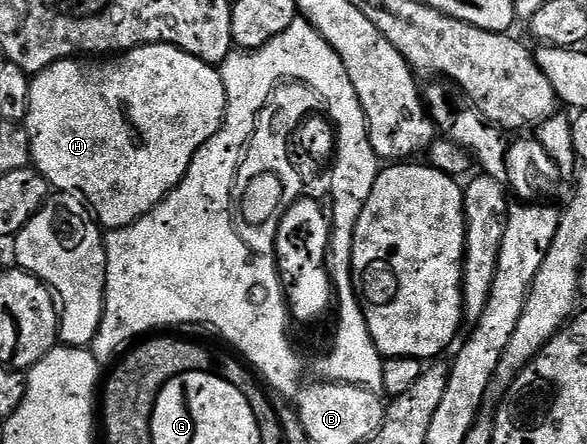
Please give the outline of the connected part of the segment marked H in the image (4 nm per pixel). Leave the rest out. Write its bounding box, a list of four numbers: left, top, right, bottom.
[23,42,225,231]

